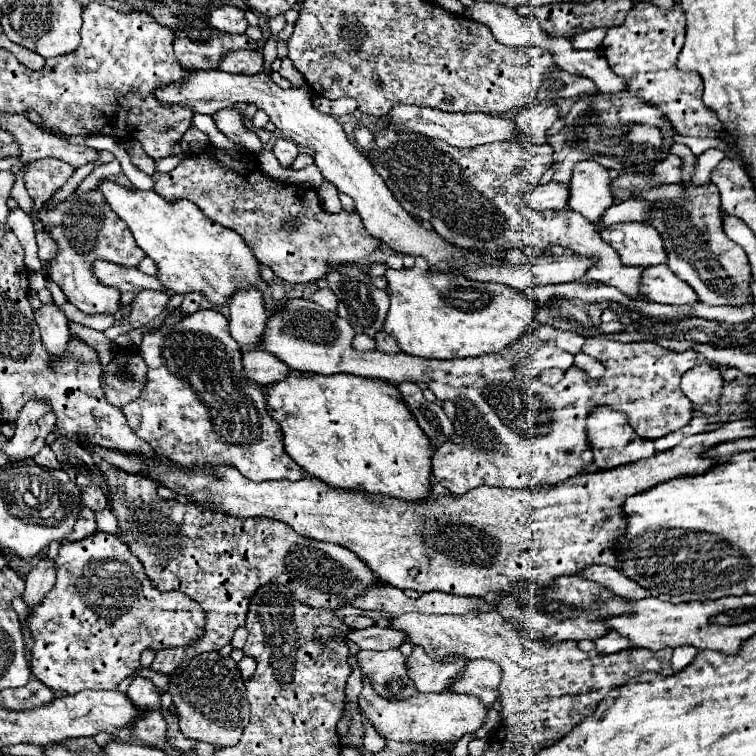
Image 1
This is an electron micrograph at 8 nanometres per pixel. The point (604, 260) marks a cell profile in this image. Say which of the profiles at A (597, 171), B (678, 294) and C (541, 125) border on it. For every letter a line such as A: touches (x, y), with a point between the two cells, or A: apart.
A: touches (584, 216)
B: touches (640, 286)
C: touches (534, 143)

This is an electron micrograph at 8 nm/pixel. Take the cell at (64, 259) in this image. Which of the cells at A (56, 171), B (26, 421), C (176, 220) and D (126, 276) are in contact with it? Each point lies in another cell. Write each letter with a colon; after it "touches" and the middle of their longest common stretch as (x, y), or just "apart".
A: touches (39, 211)
B: apart
C: touches (122, 220)
D: touches (109, 261)

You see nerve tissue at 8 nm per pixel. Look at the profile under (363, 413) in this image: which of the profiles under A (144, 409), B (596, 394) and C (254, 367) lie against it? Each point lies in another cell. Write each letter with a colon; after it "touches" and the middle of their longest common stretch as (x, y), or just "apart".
A: touches (281, 434)
B: touches (344, 372)
C: touches (279, 380)

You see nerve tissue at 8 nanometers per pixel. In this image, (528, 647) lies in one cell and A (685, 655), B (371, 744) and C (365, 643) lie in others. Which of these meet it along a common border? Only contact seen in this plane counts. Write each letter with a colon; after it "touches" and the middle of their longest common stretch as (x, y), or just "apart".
A: touches (670, 661)
B: apart
C: touches (399, 631)

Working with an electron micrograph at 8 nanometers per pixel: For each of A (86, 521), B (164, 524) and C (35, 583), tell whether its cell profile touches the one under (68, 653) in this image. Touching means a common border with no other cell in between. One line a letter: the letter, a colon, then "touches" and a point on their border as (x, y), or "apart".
A: touches (83, 538)
B: touches (204, 622)
C: touches (50, 589)

